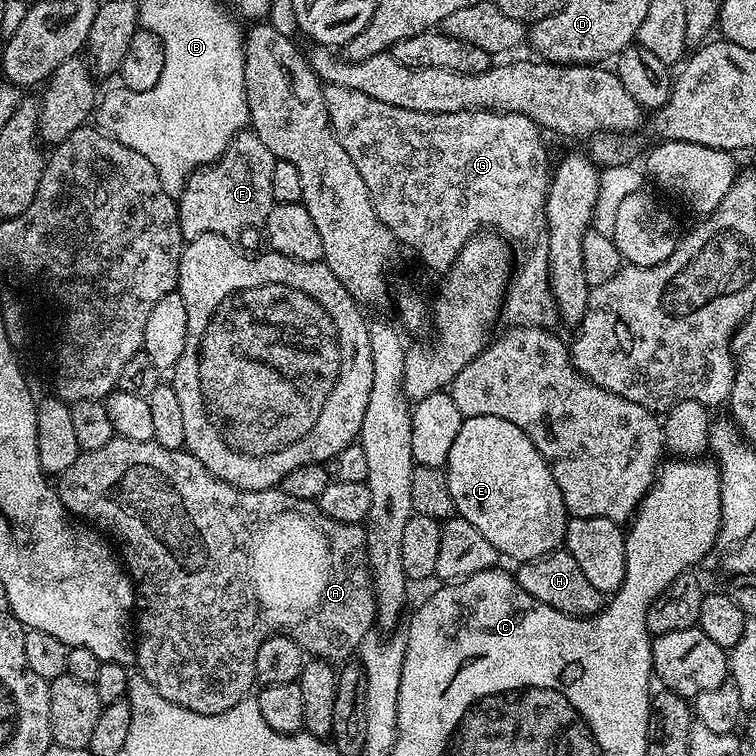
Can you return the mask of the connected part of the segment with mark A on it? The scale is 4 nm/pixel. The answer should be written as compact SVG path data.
M113 435L112 440L99 450L81 452L74 466L70 466L70 470L66 470L58 478L58 491L61 502L73 517L95 526L114 541L138 597L138 615L134 620L134 628L138 633L134 640L135 667L140 667L137 668L139 675L144 676L146 682L150 682L150 686L154 686L158 694L162 694L162 698L186 710L194 710L207 716L222 714L246 699L253 691L252 684L257 683L254 658L258 658L258 646L262 646L266 638L289 636L294 638L294 642L298 642L298 646L302 646L309 657L337 662L336 660L346 659L356 647L357 651L369 639L368 631L372 624L374 628L377 621L376 594L372 586L372 572L368 569L365 529L358 524L338 523L320 509L319 503L290 498L290 494L281 492L279 487L244 492L241 488L216 479L210 474L210 470L206 470L206 466L202 466L202 462L198 462L198 458L194 458L186 450L166 450L166 446L157 444L153 439L134 442L118 435Z

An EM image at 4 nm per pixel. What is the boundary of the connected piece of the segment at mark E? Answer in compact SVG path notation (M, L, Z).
M469 416L464 419L458 430L458 438L454 438L454 446L450 446L446 471L450 498L454 498L457 513L470 522L470 526L477 528L482 538L487 538L501 557L509 556L515 562L536 560L563 545L564 531L568 528L570 517L568 507L562 502L562 490L558 490L554 474L550 474L550 466L534 442L530 442L530 438L526 438L526 434L518 430L514 422L493 416Z

